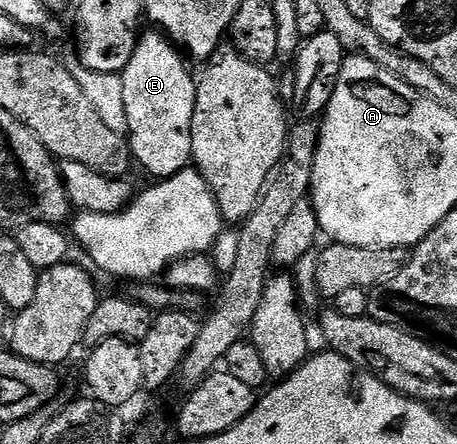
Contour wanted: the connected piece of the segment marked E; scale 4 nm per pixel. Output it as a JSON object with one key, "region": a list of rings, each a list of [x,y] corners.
{"region":[[[159,30],[141,34],[136,40],[134,57],[130,57],[130,65],[122,72],[124,80],[123,100],[126,105],[126,121],[128,131],[126,140],[131,147],[131,158],[141,163],[157,180],[168,179],[189,166],[192,157],[192,118],[194,117],[194,101],[196,100],[197,80],[192,79],[192,71],[184,64],[185,56],[178,50],[167,35]]]}

